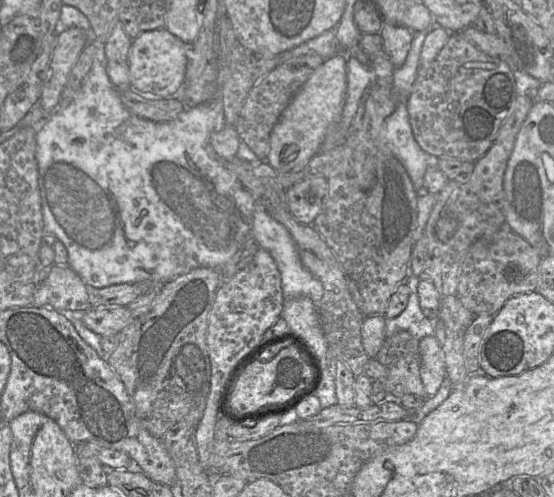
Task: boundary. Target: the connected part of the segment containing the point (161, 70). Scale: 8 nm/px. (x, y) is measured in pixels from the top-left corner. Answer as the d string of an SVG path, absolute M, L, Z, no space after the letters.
M165 27L145 31L132 40L127 62L131 87L135 91L168 98L184 84L187 66L186 44Z

